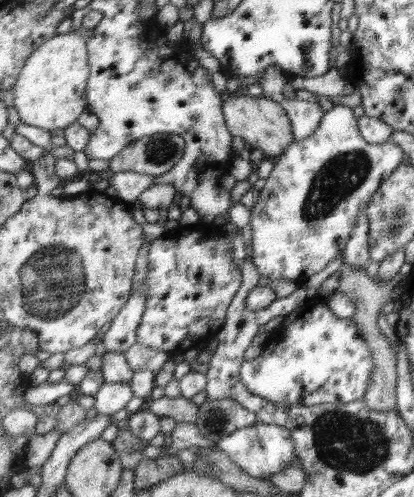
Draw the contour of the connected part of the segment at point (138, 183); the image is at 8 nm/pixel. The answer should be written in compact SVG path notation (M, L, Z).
M120 171L110 178L110 186L116 189L119 199L131 204L140 199L140 195L156 183L156 176L138 171Z

